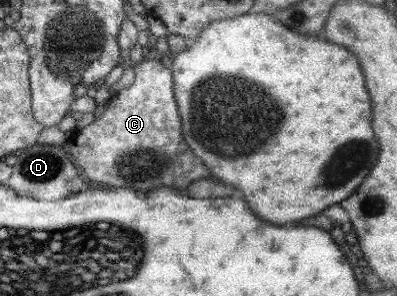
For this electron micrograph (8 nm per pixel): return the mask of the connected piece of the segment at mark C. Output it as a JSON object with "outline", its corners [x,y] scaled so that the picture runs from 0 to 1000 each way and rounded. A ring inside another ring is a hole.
{"outline":[[[393,199],[340,216],[338,243],[335,284],[277,328],[259,392],[204,439],[191,436],[164,493],[229,615],[270,622],[280,635],[325,622],[355,649],[406,628],[471,635],[486,608],[521,595],[526,574],[456,459],[456,405],[436,324],[438,250]],[[380,568],[390,581],[416,574],[446,588],[375,588]]]}

